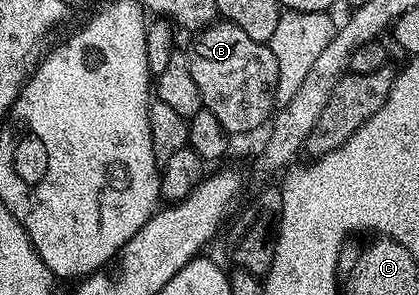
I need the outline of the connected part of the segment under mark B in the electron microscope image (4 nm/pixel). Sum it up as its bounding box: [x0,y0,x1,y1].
[189,19,279,135]

